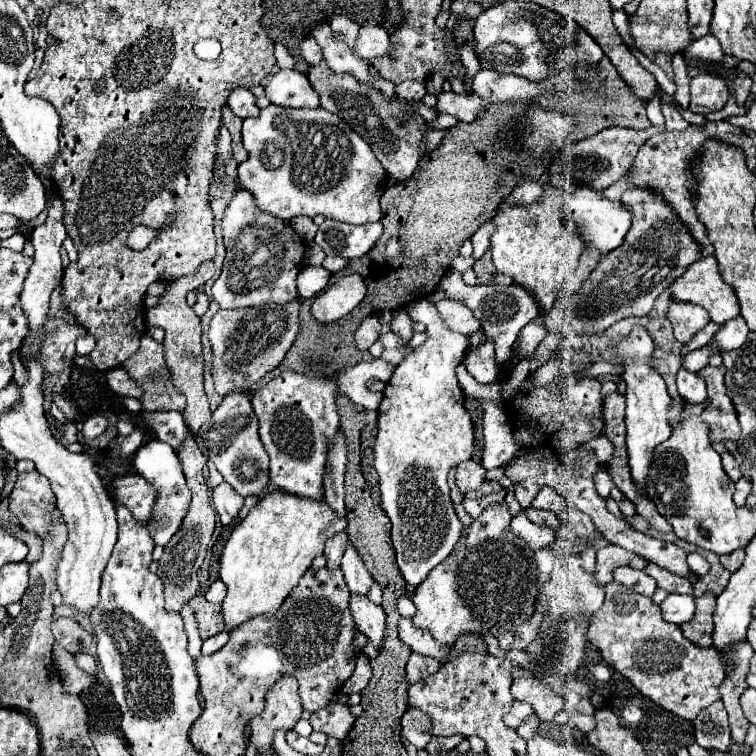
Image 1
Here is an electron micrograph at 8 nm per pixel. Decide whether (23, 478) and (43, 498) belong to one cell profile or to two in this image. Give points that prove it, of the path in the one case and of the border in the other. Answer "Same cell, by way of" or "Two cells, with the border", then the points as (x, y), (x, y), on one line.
Same cell, by way of (46, 497)

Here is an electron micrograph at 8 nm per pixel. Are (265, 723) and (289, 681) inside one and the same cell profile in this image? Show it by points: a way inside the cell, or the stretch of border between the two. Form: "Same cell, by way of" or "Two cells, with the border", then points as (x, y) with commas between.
Same cell, by way of (278, 694)

